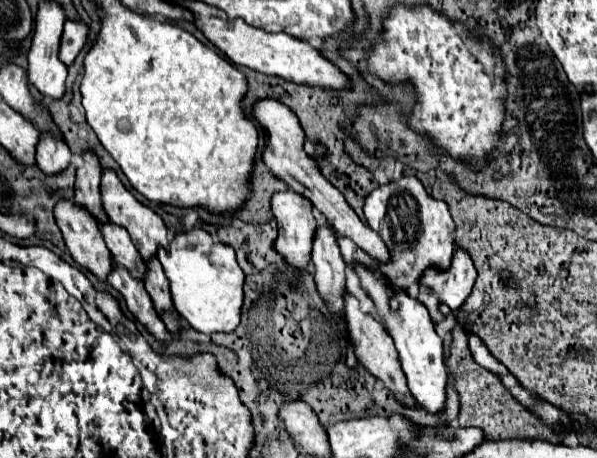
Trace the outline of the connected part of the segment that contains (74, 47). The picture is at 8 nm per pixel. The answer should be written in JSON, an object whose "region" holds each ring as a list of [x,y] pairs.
{"region":[[[65,21],[63,27],[63,35],[61,35],[61,47],[59,47],[59,59],[69,67],[77,53],[83,49],[85,41],[87,41],[87,25],[81,21]]]}

